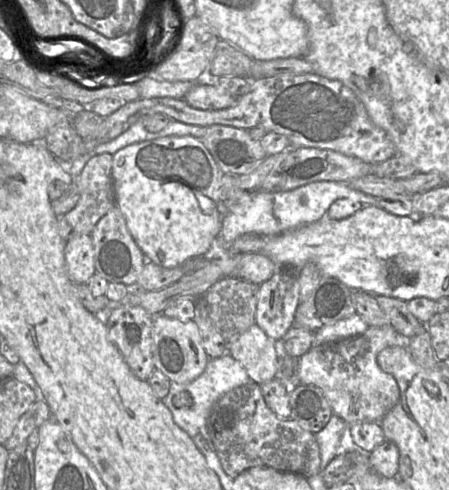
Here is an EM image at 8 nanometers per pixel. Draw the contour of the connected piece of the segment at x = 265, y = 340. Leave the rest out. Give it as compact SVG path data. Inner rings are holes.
M257 324L228 343L229 353L246 369L251 381L261 384L275 378L278 343Z

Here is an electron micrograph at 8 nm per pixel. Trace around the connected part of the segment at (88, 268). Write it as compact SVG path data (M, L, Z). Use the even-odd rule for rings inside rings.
M90 234L75 235L66 240L64 259L69 278L75 284L88 283L96 273Z

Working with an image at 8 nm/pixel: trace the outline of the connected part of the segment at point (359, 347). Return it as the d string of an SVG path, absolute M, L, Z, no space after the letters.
M391 324L369 326L362 334L324 346L312 346L297 359L297 378L300 384L320 388L333 413L348 425L365 421L379 423L398 402L400 390L396 379L378 365L378 354L392 346L409 349L409 339Z

